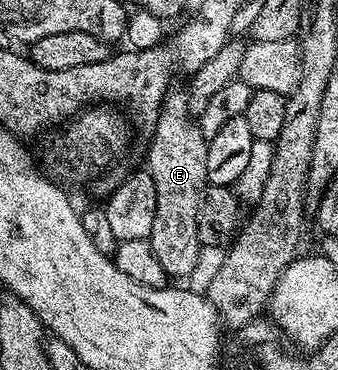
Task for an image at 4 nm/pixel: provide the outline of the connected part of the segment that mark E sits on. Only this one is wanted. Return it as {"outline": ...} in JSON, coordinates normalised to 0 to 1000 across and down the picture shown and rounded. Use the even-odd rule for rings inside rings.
{"outline":[[[500,246],[485,262],[485,289],[473,295],[473,314],[462,322],[459,346],[447,349],[450,381],[438,389],[438,443],[432,459],[456,481],[456,514],[467,524],[467,546],[456,568],[456,622],[447,632],[450,673],[467,686],[467,708],[479,708],[479,730],[491,730],[500,751],[550,751],[586,719],[595,651],[577,641],[577,568],[583,549],[604,538],[609,500],[615,497],[615,462],[609,459],[609,416],[615,381],[592,359],[592,338],[562,300],[562,270],[541,246]]]}

